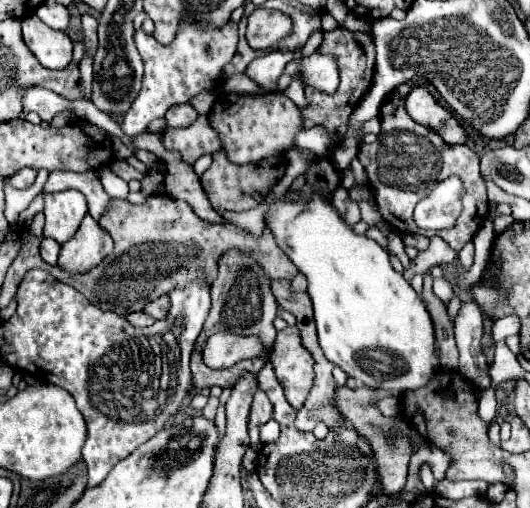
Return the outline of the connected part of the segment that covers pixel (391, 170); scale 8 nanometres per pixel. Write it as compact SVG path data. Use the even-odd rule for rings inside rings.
M397 90L385 96L385 102L381 104L381 110L379 110L379 120L381 120L381 132L377 136L377 142L361 144L359 162L363 164L367 172L367 184L373 190L373 198L375 198L375 204L379 206L381 216L387 220L387 224L393 230L401 234L421 234L421 236L425 234L427 238L439 236L455 252L459 252L463 244L475 236L475 232L481 228L481 224L485 222L489 214L485 180L479 174L479 156L469 146L447 144L437 132L413 122L405 110L405 98ZM451 174L459 176L463 184L467 186L467 192L463 196L463 212L457 220L457 226L451 230L423 232L413 222L413 208L421 198L425 198L425 192L429 192L435 182L441 182Z

